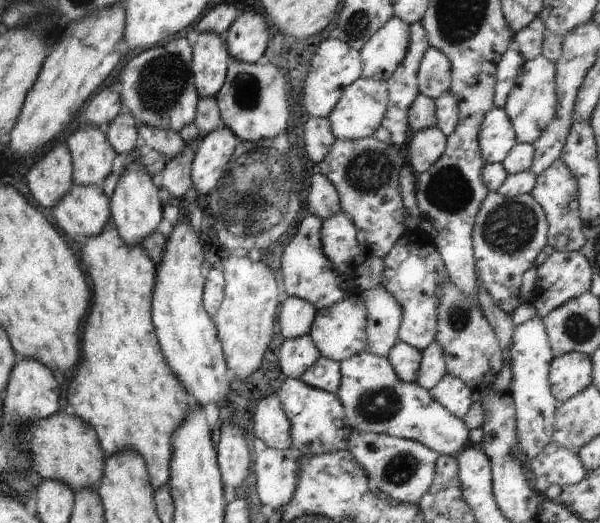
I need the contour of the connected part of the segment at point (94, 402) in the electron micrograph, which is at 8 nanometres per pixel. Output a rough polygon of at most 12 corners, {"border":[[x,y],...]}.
{"border":[[112,218],[66,399],[153,488],[193,406],[152,334],[155,264]]}

